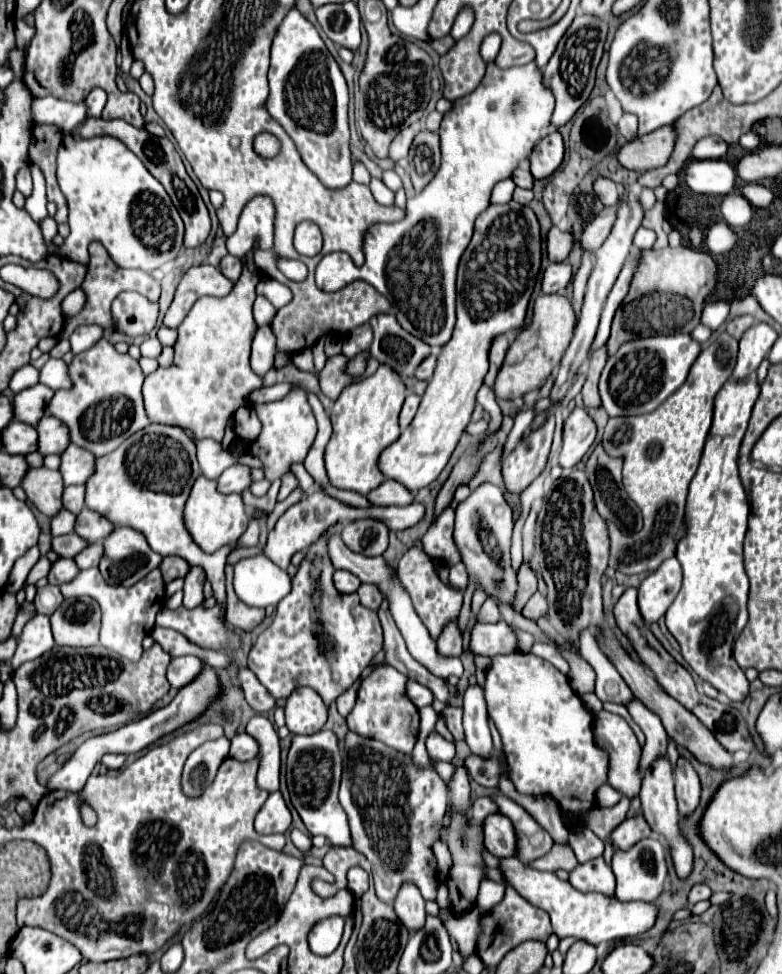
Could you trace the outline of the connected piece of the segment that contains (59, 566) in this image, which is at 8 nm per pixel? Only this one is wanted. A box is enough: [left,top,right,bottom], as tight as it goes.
[48,558,78,584]

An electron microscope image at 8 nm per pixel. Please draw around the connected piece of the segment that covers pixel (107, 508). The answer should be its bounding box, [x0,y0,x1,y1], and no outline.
[84,424,232,610]

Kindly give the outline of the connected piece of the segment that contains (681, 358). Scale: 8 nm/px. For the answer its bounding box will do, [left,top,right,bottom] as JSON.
[600,334,700,416]

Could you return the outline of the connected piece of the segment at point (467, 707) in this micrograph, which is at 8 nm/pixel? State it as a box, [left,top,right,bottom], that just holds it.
[464,686,494,760]

